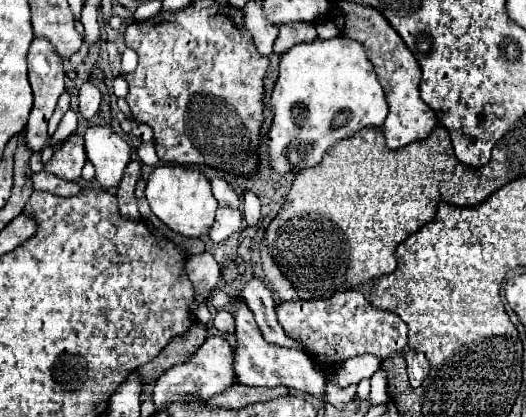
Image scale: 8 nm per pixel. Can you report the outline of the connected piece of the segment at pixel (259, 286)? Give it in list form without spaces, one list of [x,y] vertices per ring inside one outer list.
[[[253,278],[253,280],[245,286],[245,290],[243,290],[241,296],[245,298],[247,306],[249,306],[251,312],[255,314],[255,322],[257,322],[257,326],[259,326],[259,330],[261,330],[261,334],[263,334],[263,338],[265,338],[267,342],[277,344],[277,346],[285,346],[285,348],[301,350],[301,352],[305,352],[305,354],[311,358],[311,352],[307,352],[307,350],[301,346],[299,340],[287,336],[287,334],[281,330],[281,326],[279,326],[279,322],[277,322],[277,318],[275,318],[275,302],[271,300],[271,290],[269,290],[261,280]]]

